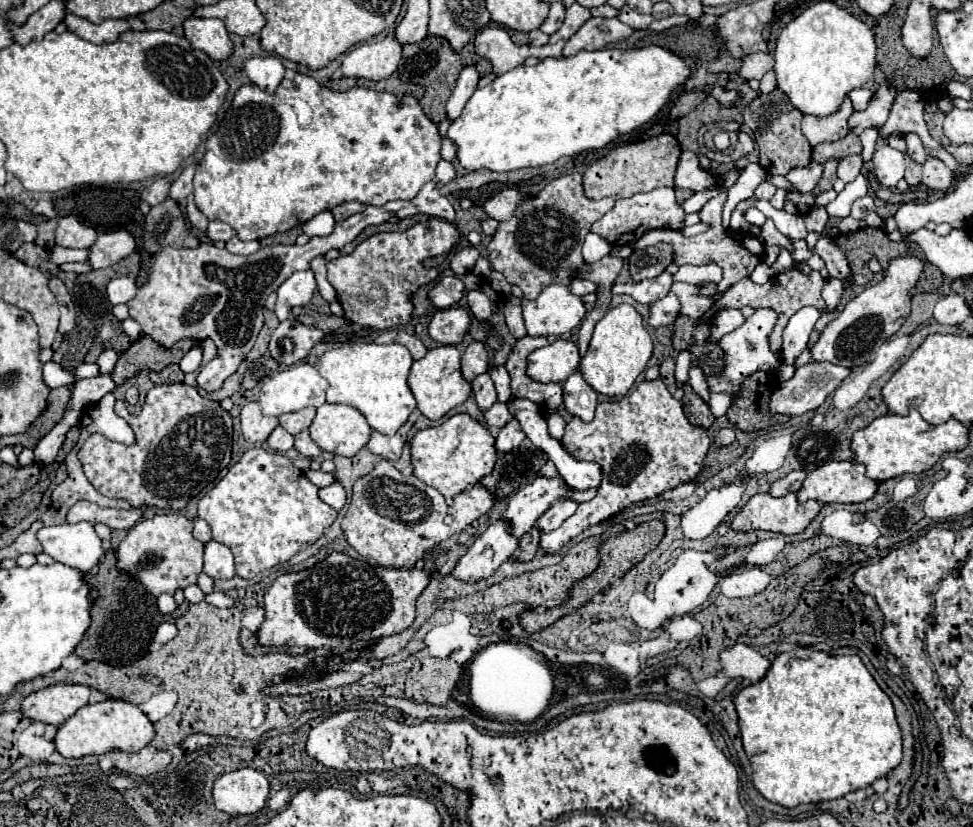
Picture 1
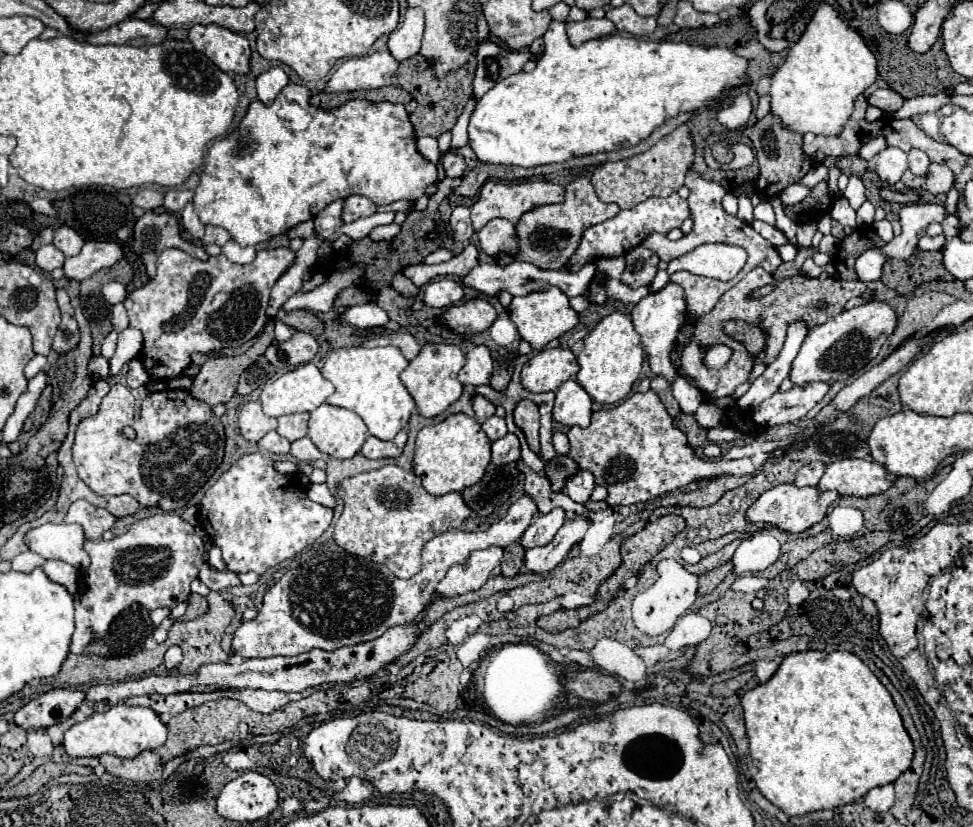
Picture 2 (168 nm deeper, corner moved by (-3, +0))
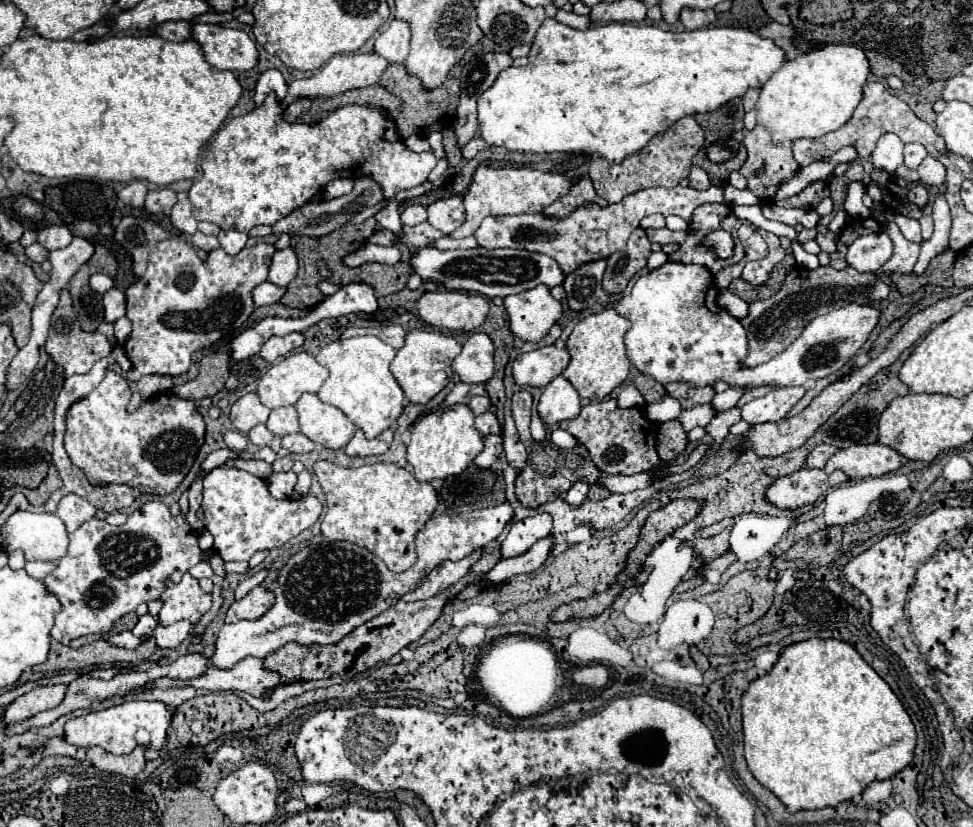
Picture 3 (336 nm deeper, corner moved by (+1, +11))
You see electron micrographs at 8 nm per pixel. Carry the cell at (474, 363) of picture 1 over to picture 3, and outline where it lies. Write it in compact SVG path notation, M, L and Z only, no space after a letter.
M474 333L462 353L452 361L452 371L462 383L486 383L495 371L494 345L486 333Z

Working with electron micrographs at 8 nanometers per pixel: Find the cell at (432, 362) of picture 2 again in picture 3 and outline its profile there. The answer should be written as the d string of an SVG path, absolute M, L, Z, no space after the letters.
M414 329L406 335L404 347L400 347L396 351L396 357L390 365L392 375L396 377L398 385L404 391L404 397L410 403L428 403L436 393L440 393L448 381L454 377L452 373L452 361L454 357L460 353L460 345L456 339L438 333L438 331L422 331L422 329Z

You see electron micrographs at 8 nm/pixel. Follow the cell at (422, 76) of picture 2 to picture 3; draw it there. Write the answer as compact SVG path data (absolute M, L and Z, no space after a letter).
M462 63L456 65L452 69L452 73L448 75L448 81L440 89L434 89L432 93L424 93L424 89L420 89L420 81L416 81L416 77L408 77L408 73L404 73L404 65L390 65L384 71L384 75L380 79L380 87L384 87L386 91L390 91L392 95L402 99L402 113L394 121L398 135L402 139L408 139L410 135L430 135L432 131L440 131L454 123L458 97L460 97L460 69L462 69Z

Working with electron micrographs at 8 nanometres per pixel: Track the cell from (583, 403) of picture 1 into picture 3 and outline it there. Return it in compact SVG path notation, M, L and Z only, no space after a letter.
M556 377L552 383L544 387L538 403L540 403L538 415L544 425L554 425L564 419L574 419L582 409L576 389L564 377Z

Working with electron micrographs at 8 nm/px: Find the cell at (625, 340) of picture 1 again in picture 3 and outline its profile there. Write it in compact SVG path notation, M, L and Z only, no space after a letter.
M604 309L602 313L594 313L584 317L566 341L566 351L570 353L570 365L562 371L562 377L568 379L582 399L602 401L608 397L618 385L624 383L630 371L630 361L626 357L624 335L628 331L630 321L620 317L614 309Z

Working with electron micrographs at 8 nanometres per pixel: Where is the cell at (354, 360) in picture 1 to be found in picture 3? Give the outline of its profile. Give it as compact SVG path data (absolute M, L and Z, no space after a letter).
M374 335L336 339L316 355L316 361L330 371L330 377L318 391L320 401L338 407L368 439L392 427L404 409L404 393L388 369L394 355L396 351Z

